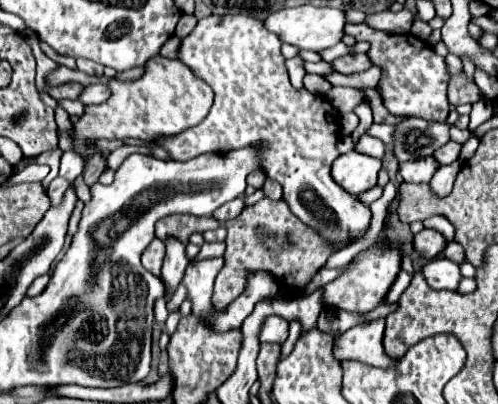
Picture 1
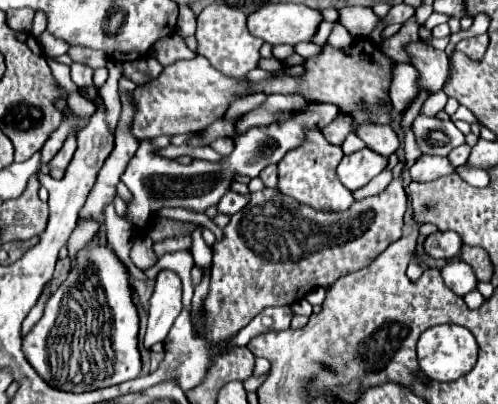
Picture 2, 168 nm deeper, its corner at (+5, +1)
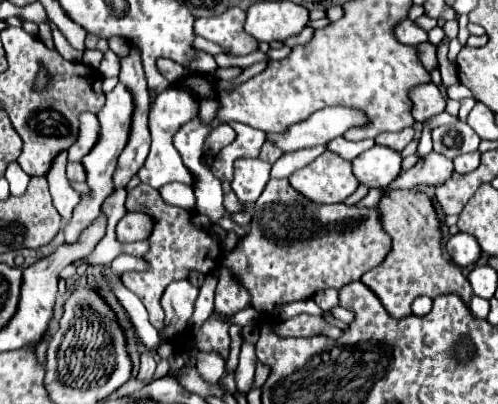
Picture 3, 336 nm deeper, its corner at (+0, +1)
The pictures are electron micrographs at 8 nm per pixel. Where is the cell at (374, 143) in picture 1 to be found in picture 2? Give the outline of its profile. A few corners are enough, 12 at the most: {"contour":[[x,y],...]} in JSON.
{"contour":[[362,124],[358,138],[390,156],[398,150],[400,138],[392,126]]}

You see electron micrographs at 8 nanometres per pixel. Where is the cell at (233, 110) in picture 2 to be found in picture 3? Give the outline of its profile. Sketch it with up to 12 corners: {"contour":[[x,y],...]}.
{"contour":[[219,124],[205,138],[203,152],[215,156],[235,140],[229,124]]}

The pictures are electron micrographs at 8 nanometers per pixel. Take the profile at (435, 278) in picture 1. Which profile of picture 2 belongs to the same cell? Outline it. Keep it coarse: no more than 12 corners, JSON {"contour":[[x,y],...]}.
{"contour":[[448,262],[442,278],[458,296],[478,286],[472,266]]}

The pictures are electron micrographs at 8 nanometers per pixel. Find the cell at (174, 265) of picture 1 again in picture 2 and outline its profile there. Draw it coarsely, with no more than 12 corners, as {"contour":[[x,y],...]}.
{"contour":[[164,270],[150,298],[144,348],[164,342],[182,312],[182,282]]}

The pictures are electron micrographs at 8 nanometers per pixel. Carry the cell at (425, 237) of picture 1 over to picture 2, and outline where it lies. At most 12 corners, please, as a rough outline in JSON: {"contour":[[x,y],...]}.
{"contour":[[436,232],[424,242],[426,254],[458,258],[464,242],[456,232]]}

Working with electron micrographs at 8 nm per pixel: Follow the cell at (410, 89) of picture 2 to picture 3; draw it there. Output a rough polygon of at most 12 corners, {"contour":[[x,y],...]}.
{"contour":[[433,82],[411,88],[413,118],[425,122],[443,112],[446,101]]}

